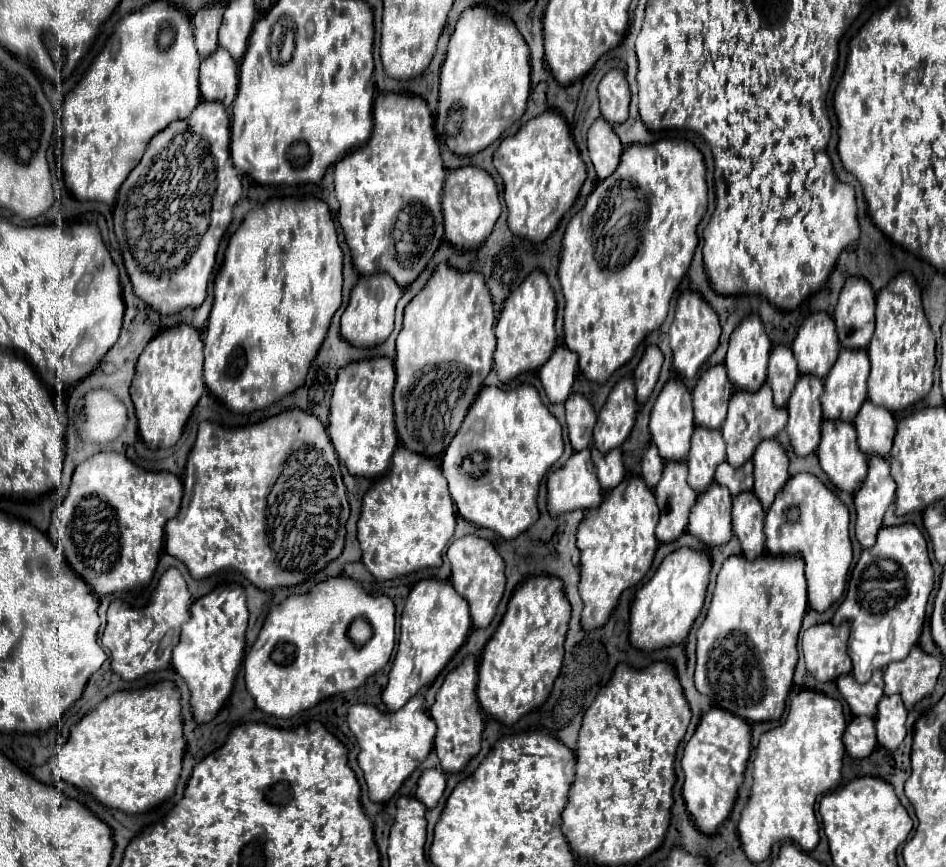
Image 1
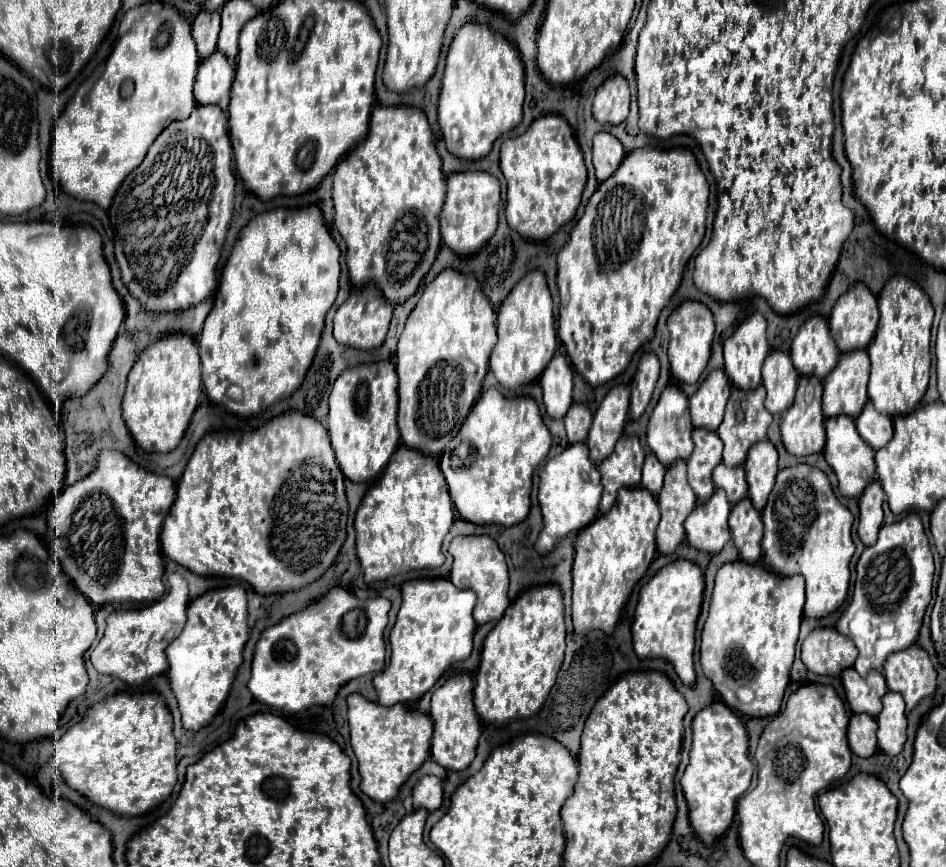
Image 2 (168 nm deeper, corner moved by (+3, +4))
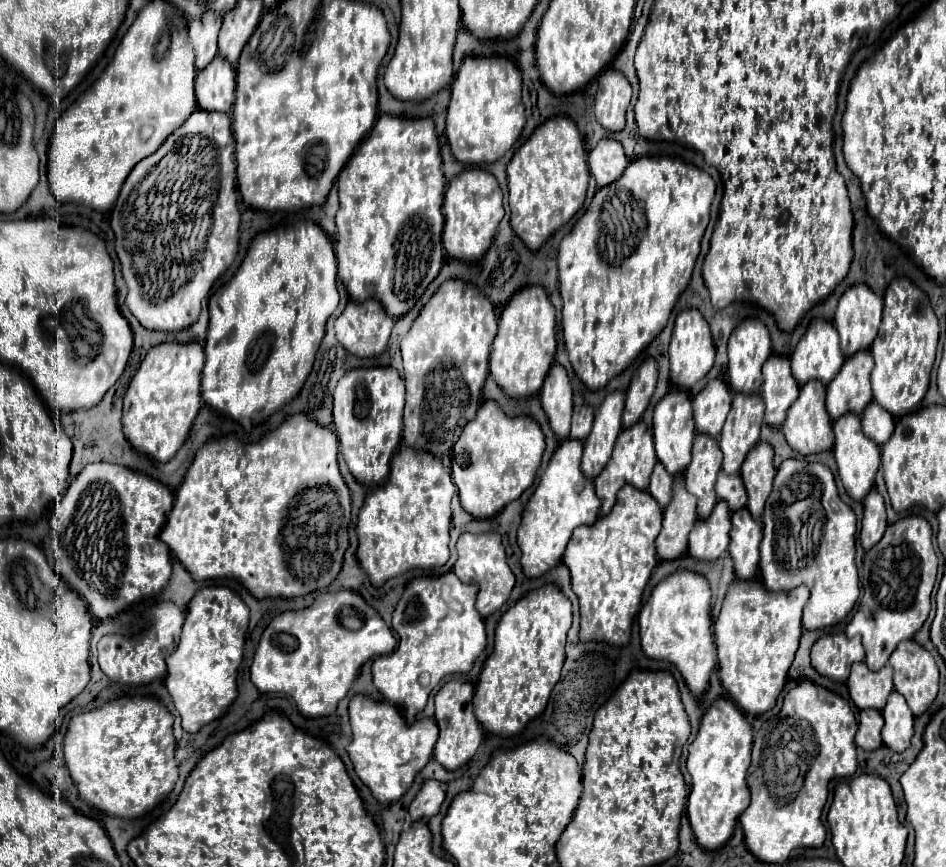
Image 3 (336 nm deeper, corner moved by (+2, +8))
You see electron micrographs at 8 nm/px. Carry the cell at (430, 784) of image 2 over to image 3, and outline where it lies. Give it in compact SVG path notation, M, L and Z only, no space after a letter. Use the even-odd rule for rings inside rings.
M425 780L425 784L419 790L419 794L415 796L415 800L409 806L411 820L417 822L417 820L433 818L439 812L443 800L445 800L445 788L441 786L441 782Z

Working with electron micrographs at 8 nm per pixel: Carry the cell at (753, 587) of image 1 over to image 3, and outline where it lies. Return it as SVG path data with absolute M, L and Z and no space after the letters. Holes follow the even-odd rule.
M737 580L729 586L715 622L719 676L733 702L747 714L759 716L775 706L799 646L801 612L807 598L809 590L805 586L795 588L791 594L767 592L759 582Z

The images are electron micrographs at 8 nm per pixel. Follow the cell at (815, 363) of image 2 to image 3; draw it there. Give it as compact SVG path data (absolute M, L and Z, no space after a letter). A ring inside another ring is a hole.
M815 320L807 328L791 354L791 370L799 386L809 380L829 384L843 366L845 356L839 346L839 334L827 320Z

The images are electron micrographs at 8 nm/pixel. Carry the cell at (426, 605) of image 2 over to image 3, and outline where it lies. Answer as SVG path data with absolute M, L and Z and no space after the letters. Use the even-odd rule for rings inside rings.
M447 572L437 578L415 578L407 584L401 600L397 602L393 610L393 630L399 636L399 646L389 654L381 656L373 662L373 684L383 694L383 698L403 708L403 714L407 722L411 724L415 716L425 708L427 698L431 690L447 676L455 672L469 672L477 660L477 656L487 646L487 634L485 634L485 622L481 614L475 608L477 598L477 586L463 584L453 572Z

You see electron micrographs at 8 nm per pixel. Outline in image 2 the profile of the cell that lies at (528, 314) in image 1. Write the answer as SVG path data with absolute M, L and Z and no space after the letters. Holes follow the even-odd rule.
M542 270L528 272L512 288L512 294L508 294L508 298L498 310L496 328L498 342L490 356L490 370L496 380L508 390L536 380L548 364L548 358L552 358L552 354L556 352L556 324L552 316L552 298Z

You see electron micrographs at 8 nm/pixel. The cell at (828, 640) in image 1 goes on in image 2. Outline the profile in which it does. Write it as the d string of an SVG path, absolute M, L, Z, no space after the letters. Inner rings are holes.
M824 626L812 630L802 644L802 662L814 674L840 676L842 670L854 666L856 646L850 638L842 636L836 628Z

